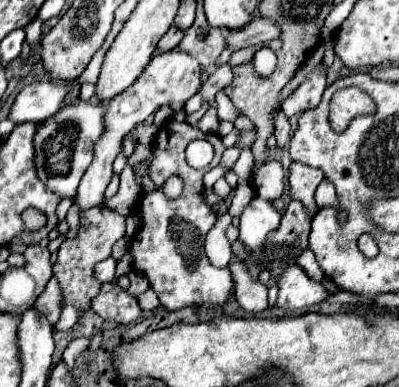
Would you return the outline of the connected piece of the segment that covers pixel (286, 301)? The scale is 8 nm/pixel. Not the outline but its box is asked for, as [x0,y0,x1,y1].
[276,265,328,313]

